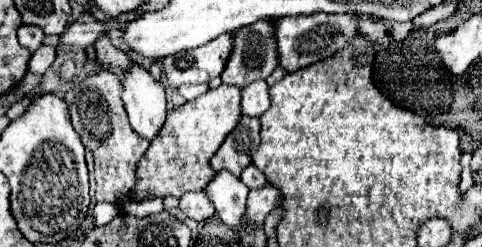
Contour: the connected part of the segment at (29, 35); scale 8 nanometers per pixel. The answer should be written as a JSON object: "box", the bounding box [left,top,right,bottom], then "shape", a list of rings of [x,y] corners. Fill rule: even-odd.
{"box":[18,24,44,52],"shape":[[[20,24],[20,28],[18,28],[18,40],[30,52],[34,52],[34,50],[38,50],[42,46],[42,38],[44,38],[42,28],[28,26],[28,24]]]}

